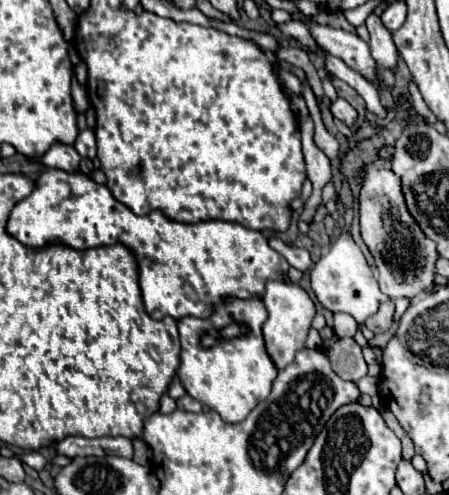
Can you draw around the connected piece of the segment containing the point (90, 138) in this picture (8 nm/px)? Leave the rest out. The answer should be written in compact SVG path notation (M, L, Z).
M82 129L72 145L80 157L90 157L94 159L96 157L96 139L94 139L94 131L92 129Z

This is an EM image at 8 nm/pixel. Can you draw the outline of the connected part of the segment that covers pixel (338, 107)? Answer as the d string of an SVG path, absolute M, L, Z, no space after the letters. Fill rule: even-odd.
M336 99L332 105L330 105L330 111L332 111L332 115L338 119L338 121L342 121L344 125L348 125L348 127L354 127L356 125L356 119L358 119L358 113L356 113L356 109L346 101L346 99Z

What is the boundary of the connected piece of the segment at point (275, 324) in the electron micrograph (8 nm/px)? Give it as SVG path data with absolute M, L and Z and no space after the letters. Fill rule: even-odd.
M268 281L262 301L264 301L266 311L268 311L268 319L262 325L266 351L272 359L272 363L276 365L276 369L282 371L294 361L294 353L304 349L304 341L306 341L310 323L312 323L314 313L316 313L314 303L300 285L286 283L286 281Z

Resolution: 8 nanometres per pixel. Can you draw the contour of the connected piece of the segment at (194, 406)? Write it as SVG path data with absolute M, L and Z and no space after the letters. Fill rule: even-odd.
M184 395L176 403L178 403L178 409L182 409L182 411L192 411L192 413L200 413L202 411L202 405L198 401L194 401L190 395Z

